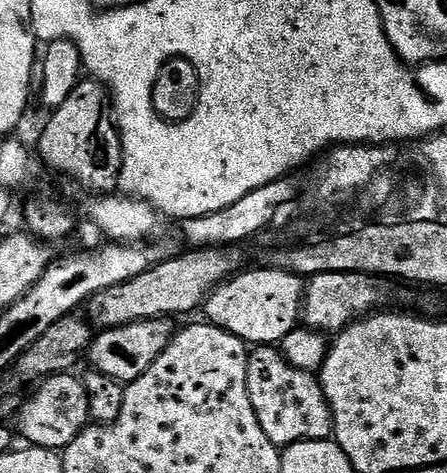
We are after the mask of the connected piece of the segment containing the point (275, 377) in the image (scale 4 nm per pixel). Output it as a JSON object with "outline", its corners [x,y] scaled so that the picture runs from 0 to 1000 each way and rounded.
{"outline":[[[570,732],[555,746],[553,827],[557,854],[566,854],[566,871],[575,871],[575,896],[584,896],[584,913],[602,922],[613,943],[640,947],[667,934],[720,934],[743,924],[740,865],[727,846],[723,814],[698,784],[655,778],[655,770],[638,761],[631,738],[615,732]]]}

